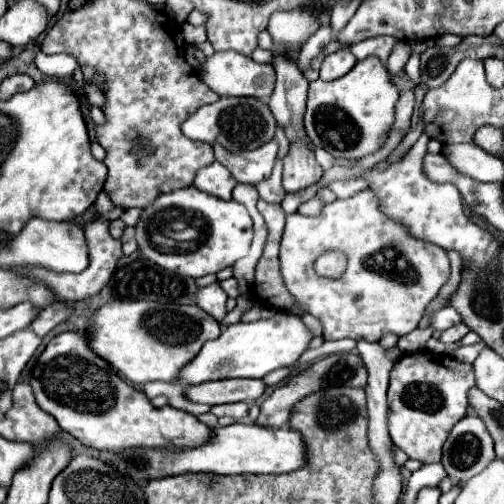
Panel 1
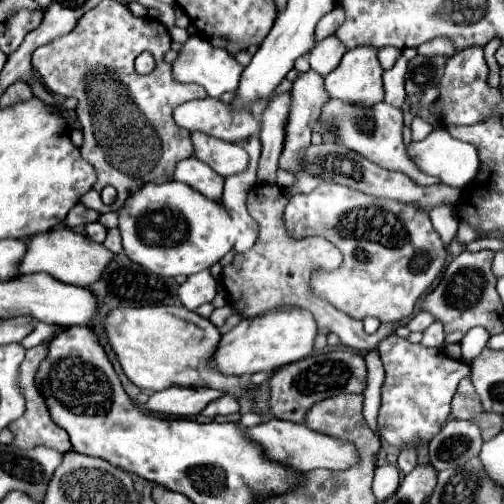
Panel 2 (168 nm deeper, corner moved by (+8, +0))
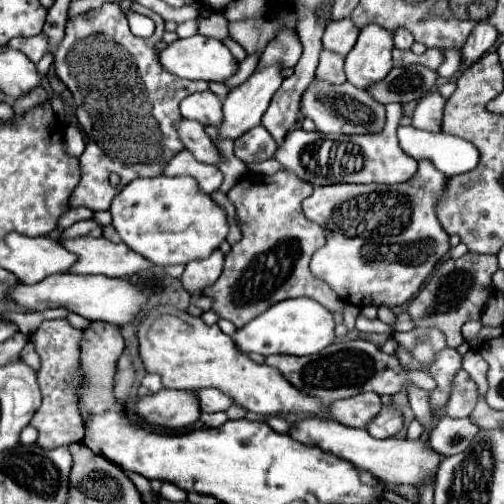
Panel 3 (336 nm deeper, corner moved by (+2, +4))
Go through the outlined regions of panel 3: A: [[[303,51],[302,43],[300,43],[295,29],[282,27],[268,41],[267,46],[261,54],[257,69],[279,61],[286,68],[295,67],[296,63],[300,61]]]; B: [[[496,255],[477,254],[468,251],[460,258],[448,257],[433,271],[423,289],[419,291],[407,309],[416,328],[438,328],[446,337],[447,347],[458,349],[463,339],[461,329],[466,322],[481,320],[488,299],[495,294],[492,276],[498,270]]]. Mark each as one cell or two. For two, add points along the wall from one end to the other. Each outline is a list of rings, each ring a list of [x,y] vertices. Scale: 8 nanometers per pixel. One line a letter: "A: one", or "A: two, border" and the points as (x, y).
A: one
B: one

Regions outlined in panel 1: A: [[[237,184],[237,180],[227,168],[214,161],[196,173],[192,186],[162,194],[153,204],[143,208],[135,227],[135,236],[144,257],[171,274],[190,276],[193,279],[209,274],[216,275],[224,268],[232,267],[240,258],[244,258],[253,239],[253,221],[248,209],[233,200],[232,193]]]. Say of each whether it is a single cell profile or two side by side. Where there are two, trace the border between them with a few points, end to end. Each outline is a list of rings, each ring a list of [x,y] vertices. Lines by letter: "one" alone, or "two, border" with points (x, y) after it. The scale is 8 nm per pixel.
A: two, border (192, 185), (222, 199), (232, 199)

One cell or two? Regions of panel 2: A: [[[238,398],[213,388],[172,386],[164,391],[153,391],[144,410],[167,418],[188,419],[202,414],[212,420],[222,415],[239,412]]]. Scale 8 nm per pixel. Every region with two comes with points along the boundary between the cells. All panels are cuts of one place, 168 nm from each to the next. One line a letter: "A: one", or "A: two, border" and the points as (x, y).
A: two, border (225, 393), (212, 399), (201, 412)

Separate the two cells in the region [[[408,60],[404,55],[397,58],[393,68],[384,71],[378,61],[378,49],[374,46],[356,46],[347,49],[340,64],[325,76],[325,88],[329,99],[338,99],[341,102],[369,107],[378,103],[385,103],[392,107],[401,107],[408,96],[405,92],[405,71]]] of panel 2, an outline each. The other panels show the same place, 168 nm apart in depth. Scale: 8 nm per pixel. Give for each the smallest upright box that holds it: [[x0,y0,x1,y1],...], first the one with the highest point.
[[325,46,385,107],[383,55,408,107]]

